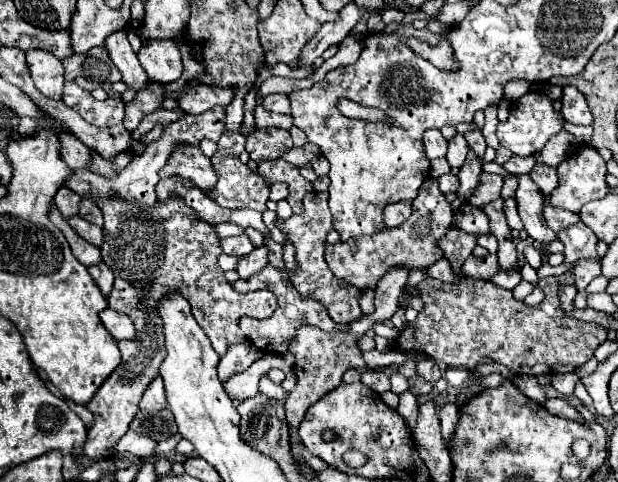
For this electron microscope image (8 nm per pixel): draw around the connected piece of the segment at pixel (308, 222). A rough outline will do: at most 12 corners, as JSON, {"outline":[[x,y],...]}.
{"outline":[[309,192],[303,214],[277,222],[297,250],[291,272],[303,296],[335,322],[357,320],[361,292],[323,258],[327,192]]}

